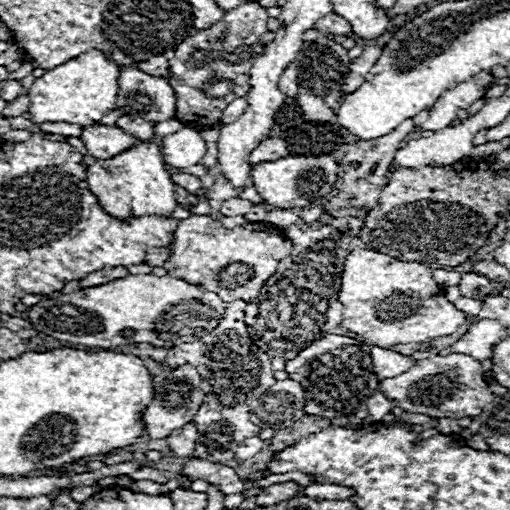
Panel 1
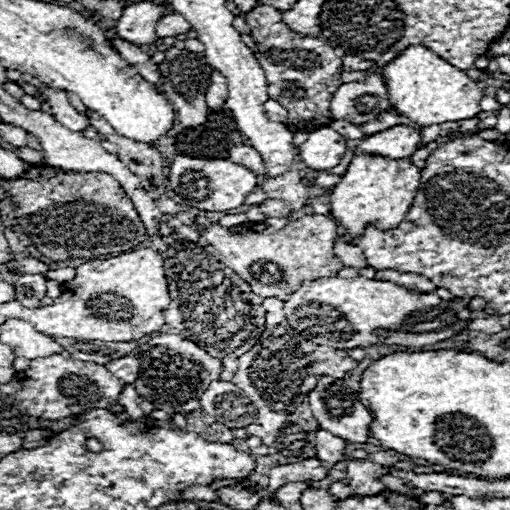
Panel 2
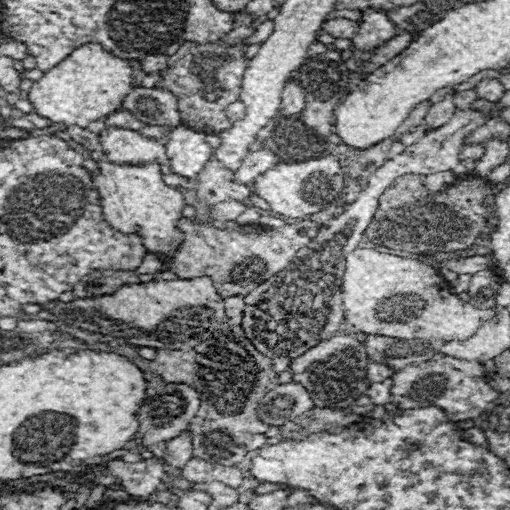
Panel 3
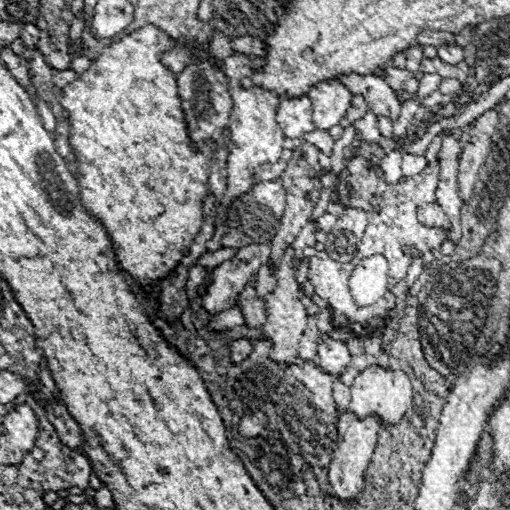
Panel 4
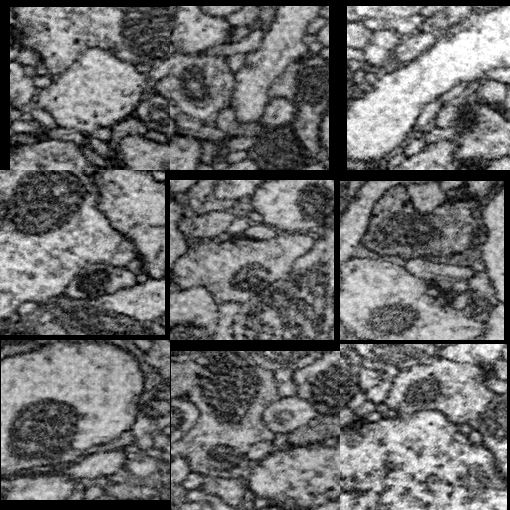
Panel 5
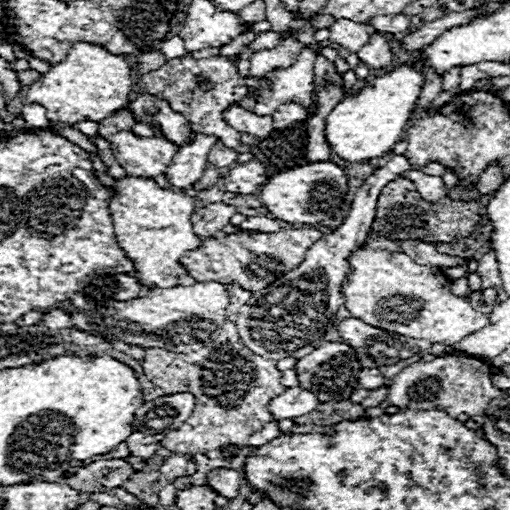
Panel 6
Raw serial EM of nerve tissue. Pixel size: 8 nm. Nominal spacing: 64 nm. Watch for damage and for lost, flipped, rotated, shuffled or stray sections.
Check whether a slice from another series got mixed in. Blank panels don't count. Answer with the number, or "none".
4

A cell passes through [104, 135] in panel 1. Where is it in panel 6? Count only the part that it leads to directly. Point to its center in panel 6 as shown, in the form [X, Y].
[149, 158]

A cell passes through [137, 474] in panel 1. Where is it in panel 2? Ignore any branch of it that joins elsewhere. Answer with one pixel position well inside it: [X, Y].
[392, 484]

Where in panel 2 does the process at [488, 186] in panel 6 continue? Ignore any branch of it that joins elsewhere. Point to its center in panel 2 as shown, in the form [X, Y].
[14, 136]

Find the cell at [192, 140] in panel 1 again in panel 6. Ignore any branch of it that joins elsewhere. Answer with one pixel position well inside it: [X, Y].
[191, 160]

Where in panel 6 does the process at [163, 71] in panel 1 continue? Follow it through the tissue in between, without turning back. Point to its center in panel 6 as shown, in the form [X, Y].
[150, 61]

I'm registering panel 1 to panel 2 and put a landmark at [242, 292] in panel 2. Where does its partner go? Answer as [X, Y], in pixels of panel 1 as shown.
[267, 292]

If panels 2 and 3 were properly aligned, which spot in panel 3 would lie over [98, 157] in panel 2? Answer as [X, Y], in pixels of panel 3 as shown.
[411, 157]

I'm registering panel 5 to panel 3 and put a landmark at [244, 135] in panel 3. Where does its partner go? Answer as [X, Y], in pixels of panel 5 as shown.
[233, 140]

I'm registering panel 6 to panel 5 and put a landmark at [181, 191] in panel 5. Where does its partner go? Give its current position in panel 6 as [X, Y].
[188, 182]

